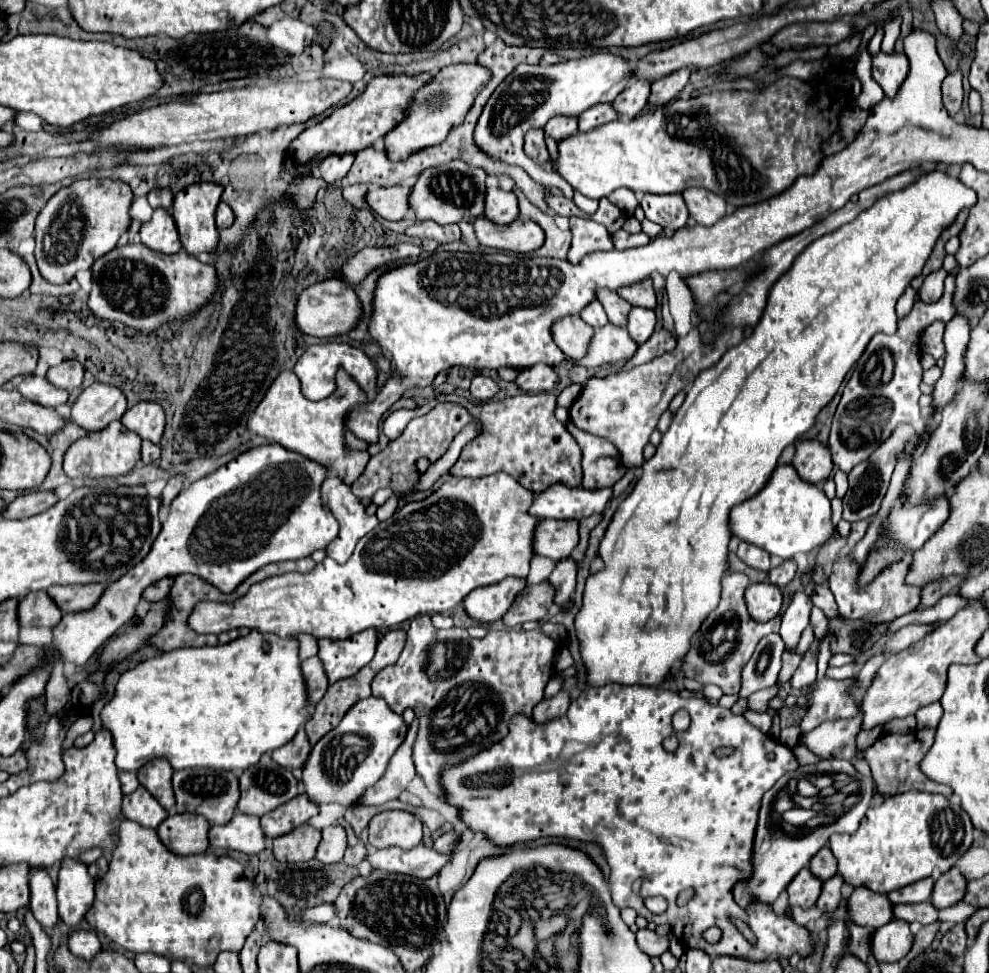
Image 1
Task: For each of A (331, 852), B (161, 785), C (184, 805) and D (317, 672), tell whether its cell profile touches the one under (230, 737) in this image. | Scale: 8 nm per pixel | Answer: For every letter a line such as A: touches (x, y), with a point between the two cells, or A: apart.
A: apart
B: touches (155, 759)
C: touches (208, 768)
D: touches (306, 690)

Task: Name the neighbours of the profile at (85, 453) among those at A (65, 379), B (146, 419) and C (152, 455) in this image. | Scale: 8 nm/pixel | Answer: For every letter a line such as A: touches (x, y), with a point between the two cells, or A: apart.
A: apart
B: touches (130, 430)
C: touches (140, 450)

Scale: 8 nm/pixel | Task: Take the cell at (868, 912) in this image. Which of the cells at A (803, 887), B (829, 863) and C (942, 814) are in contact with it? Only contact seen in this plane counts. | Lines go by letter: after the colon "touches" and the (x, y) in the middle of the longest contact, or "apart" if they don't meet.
A: apart
B: apart
C: touches (870, 889)

